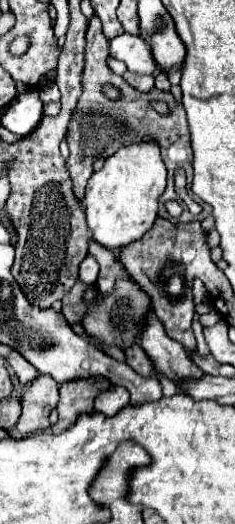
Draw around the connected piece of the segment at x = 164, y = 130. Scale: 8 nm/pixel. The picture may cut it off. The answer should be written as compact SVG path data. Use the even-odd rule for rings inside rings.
M94 16L90 20L88 32L86 32L86 56L84 56L86 64L84 64L84 74L82 74L82 96L78 98L76 110L72 112L72 120L70 120L70 126L68 126L68 138L66 138L68 148L70 148L70 158L68 158L66 166L68 166L68 172L70 172L72 184L74 184L76 198L80 200L84 196L86 182L88 182L88 178L92 174L92 162L96 158L100 158L102 154L112 156L116 150L120 150L124 146L130 146L130 142L136 144L136 142L154 140L160 146L160 152L162 152L162 158L164 158L164 164L166 164L166 170L168 170L168 184L166 184L164 194L160 196L162 200L160 200L158 216L170 218L168 212L164 210L164 202L178 198L176 192L174 192L174 182L172 182L174 168L176 166L186 166L186 168L192 166L192 146L190 146L190 132L188 132L186 112L184 112L182 104L174 100L172 92L152 88L150 92L142 94L142 92L134 90L132 86L128 86L122 76L116 76L106 66L106 58L108 58L108 40L102 34L100 20ZM108 82L114 84L114 86L120 86L120 92L122 92L120 100L112 102L102 94L102 86L108 84ZM154 98L166 100L170 104L170 108L172 108L172 114L170 116L156 114L148 106L148 100L154 100Z

